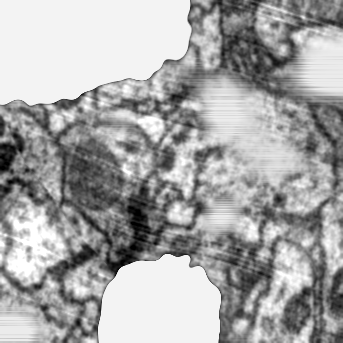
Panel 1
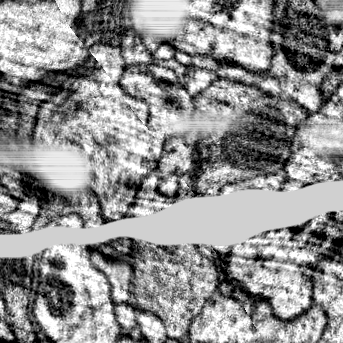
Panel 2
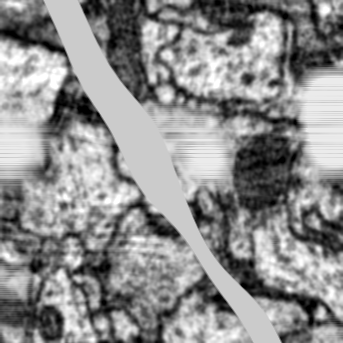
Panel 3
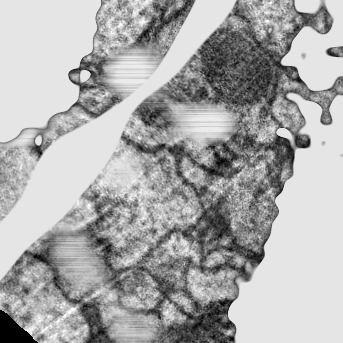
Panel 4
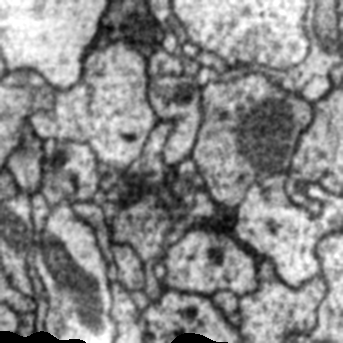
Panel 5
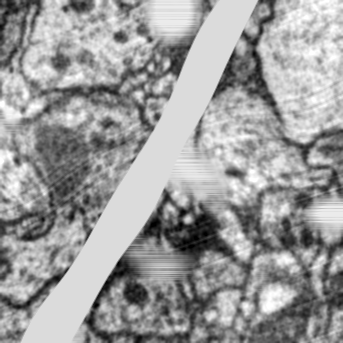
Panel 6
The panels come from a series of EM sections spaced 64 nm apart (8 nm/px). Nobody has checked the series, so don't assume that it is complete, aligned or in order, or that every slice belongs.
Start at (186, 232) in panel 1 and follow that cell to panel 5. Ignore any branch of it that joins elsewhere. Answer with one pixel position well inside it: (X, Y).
(143, 224)

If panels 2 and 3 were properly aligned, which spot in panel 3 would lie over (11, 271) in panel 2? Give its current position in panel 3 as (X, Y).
(4, 309)

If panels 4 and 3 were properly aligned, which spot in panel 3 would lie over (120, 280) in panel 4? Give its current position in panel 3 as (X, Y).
(16, 236)

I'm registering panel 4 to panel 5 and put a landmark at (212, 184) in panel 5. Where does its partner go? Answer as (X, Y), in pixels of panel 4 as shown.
(254, 140)

